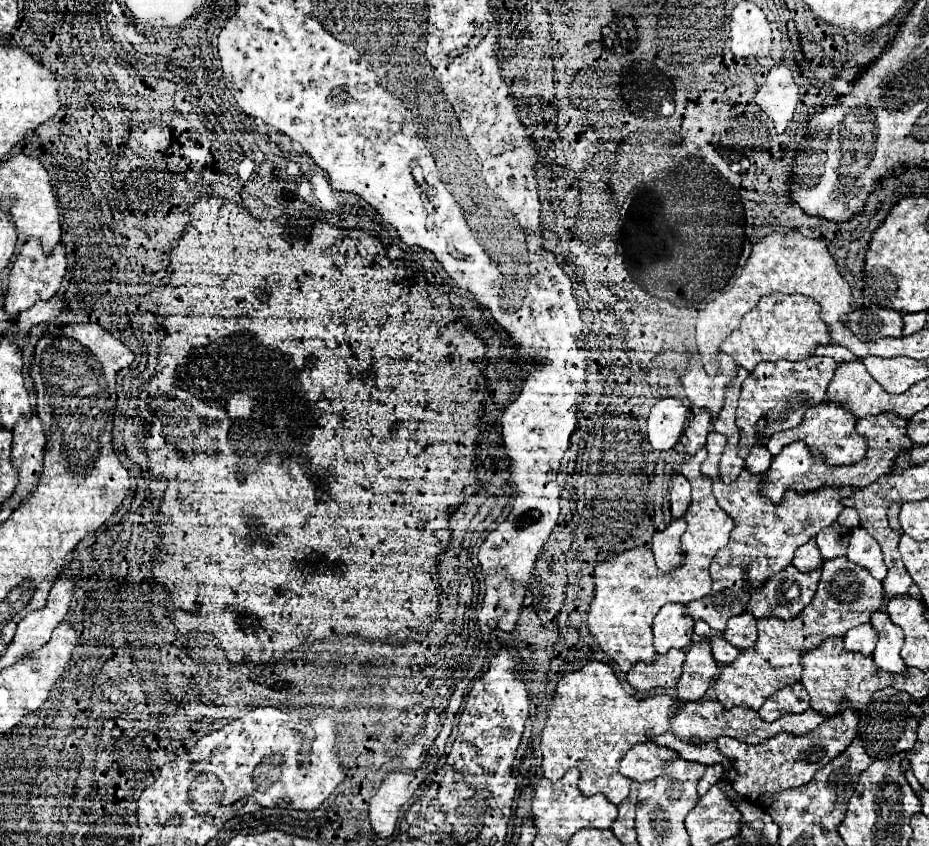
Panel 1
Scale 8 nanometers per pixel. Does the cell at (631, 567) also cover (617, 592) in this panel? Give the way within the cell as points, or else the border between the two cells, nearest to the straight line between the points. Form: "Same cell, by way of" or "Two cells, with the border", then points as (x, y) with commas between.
Same cell, by way of (618, 592)

